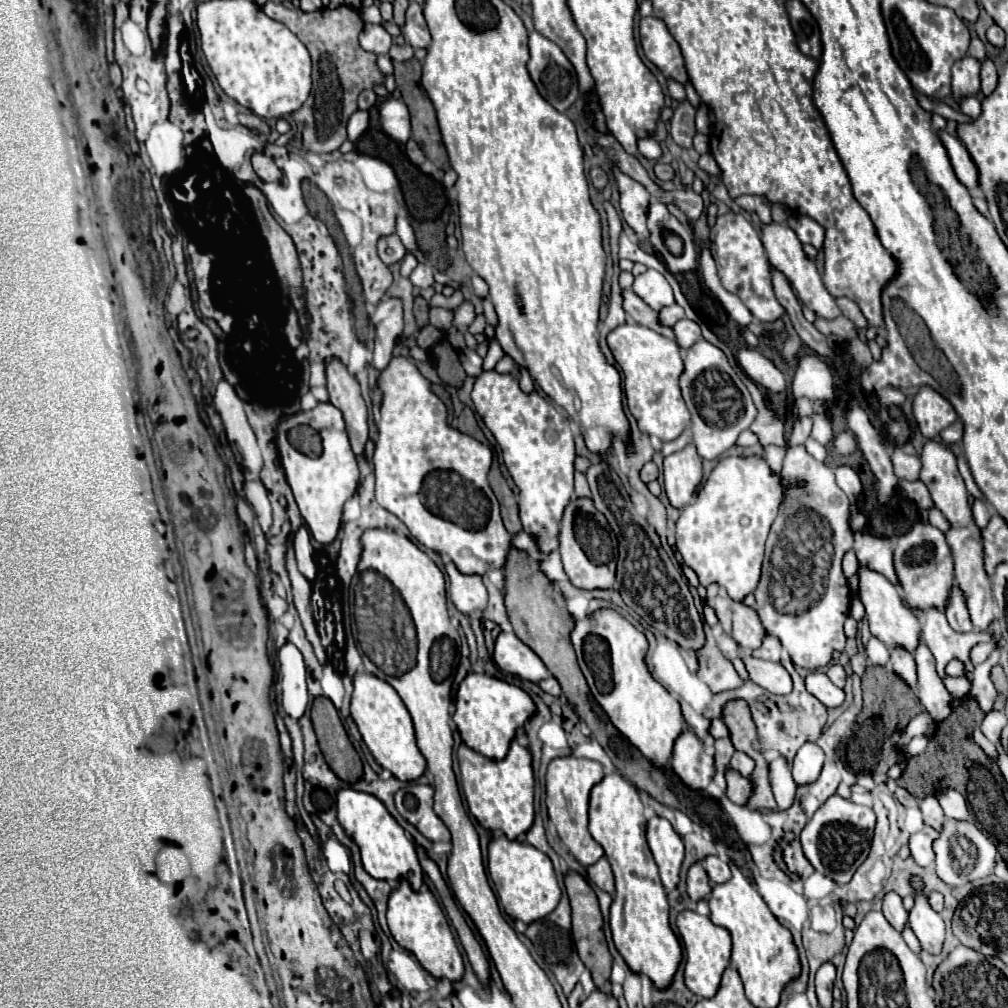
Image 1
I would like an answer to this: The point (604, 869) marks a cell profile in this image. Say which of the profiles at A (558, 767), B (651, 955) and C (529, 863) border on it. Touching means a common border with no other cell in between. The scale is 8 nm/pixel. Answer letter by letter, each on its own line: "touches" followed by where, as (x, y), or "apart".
A: touches (595, 862)
B: touches (612, 874)
C: apart

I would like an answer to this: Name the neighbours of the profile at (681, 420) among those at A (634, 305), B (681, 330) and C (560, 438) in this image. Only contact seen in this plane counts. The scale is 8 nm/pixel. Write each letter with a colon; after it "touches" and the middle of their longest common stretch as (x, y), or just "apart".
A: touches (652, 329)
B: touches (678, 345)
C: apart

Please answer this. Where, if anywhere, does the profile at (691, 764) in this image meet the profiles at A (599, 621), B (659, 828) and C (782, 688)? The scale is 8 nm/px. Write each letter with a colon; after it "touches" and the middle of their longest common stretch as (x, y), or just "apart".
A: touches (673, 745)
B: apart
C: apart

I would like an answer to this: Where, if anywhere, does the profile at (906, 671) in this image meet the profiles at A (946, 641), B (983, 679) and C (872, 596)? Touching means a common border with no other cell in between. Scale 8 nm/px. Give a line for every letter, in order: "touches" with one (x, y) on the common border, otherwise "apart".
A: apart
B: apart
C: touches (902, 647)

